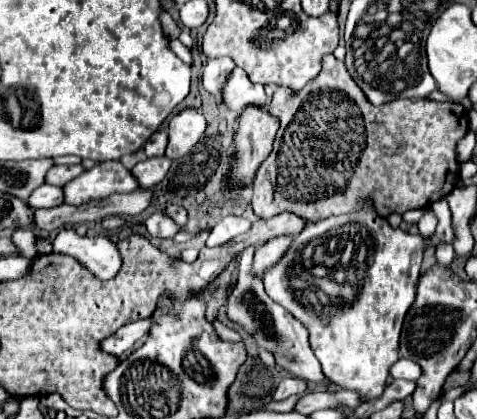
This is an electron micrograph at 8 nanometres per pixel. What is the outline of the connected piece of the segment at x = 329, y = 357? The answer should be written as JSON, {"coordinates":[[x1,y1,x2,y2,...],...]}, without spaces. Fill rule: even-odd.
{"coordinates":[[439,199,431,205,438,224,431,238,424,240,420,234,411,234,389,227,387,219,381,219,371,209,363,209,353,215,333,217,333,237,343,237,343,229,349,229,349,237,355,237,355,243,361,243,367,249,367,275,359,297,351,307,345,307,341,313,335,313,331,319,319,319,315,313,307,311,295,297,289,275,303,249,309,247,307,233,295,237,289,251,281,257,277,265,265,271,265,291,267,295,285,307,295,319,299,319,309,329,309,343,315,357,323,365,323,373,339,387,355,391,361,397,361,403,381,397,387,387,387,377,391,365,399,359,399,335,407,309,415,301,415,285,421,269,421,255,426,247,436,247,439,243,455,241,455,231,451,222,451,211,446,199],[337,231,337,235,335,235]]}

